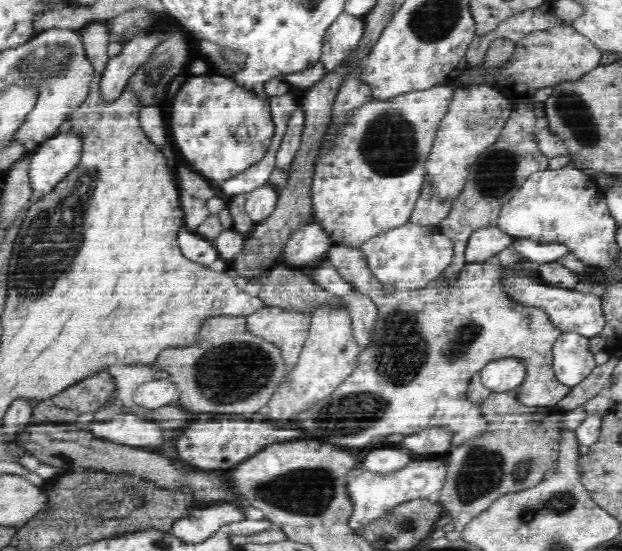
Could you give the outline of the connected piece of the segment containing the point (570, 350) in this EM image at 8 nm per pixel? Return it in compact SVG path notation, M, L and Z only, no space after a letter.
M574 331L562 332L552 349L556 378L570 388L581 383L595 369L595 354L589 350L589 337Z

